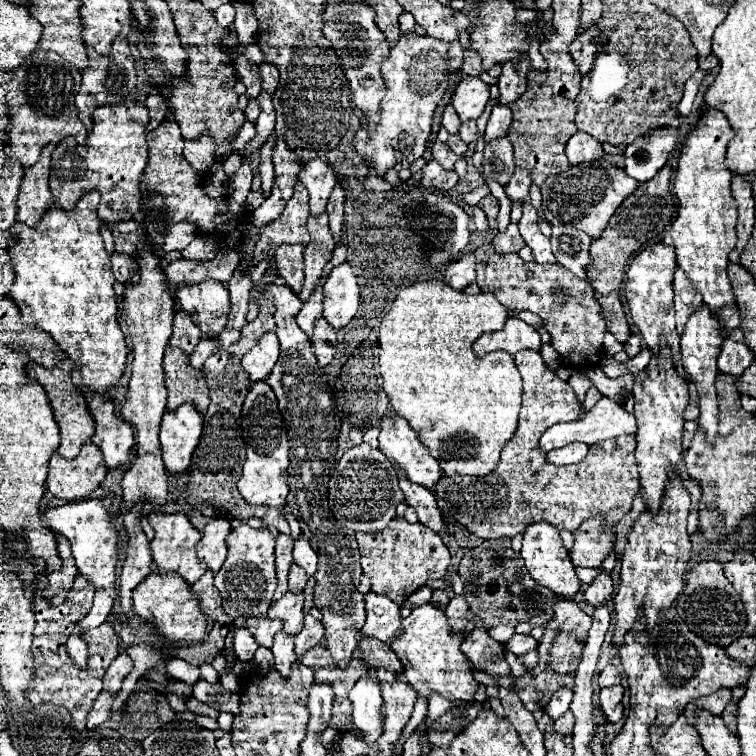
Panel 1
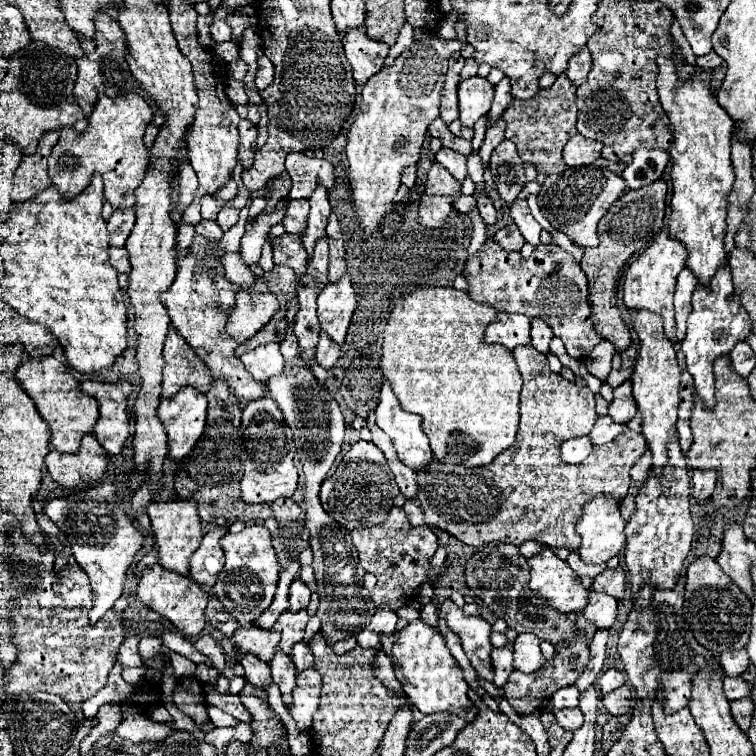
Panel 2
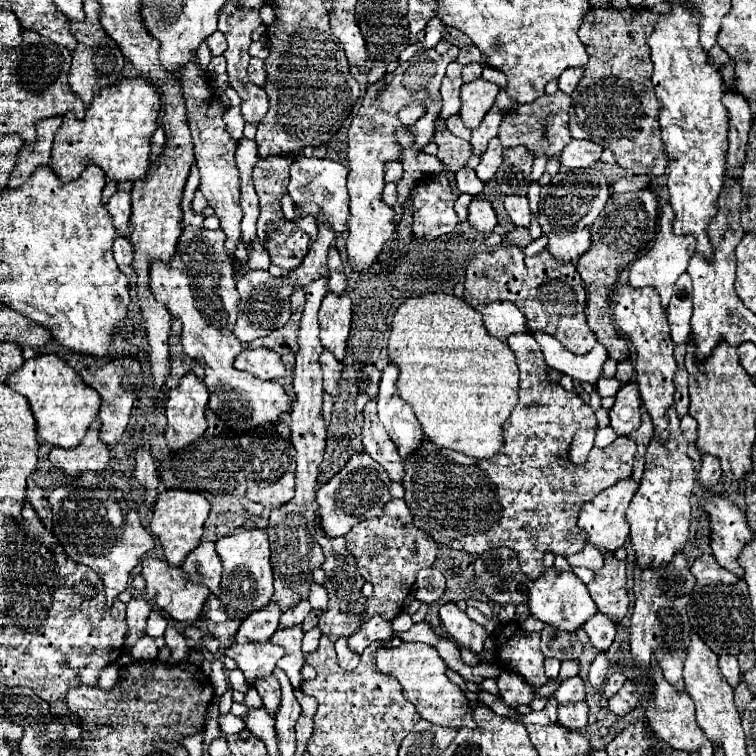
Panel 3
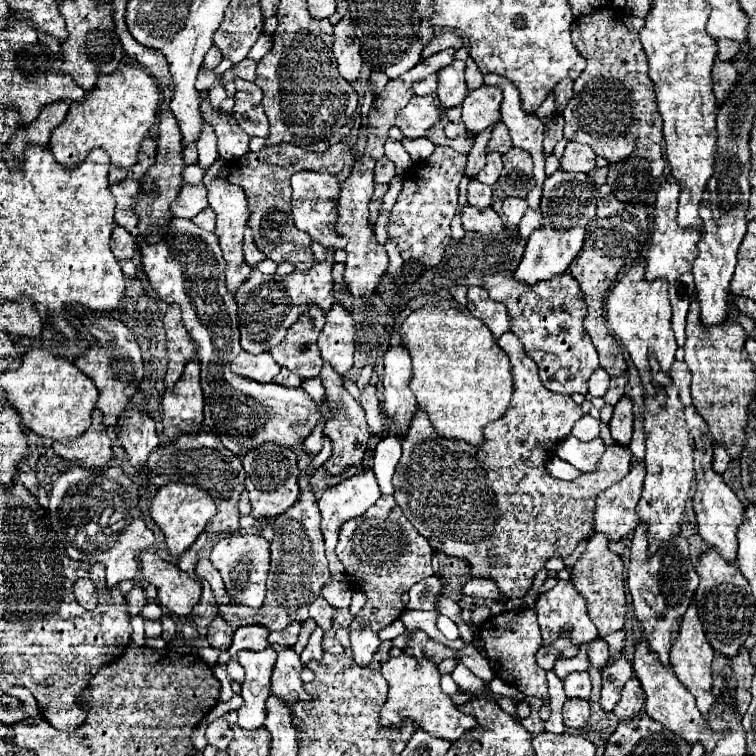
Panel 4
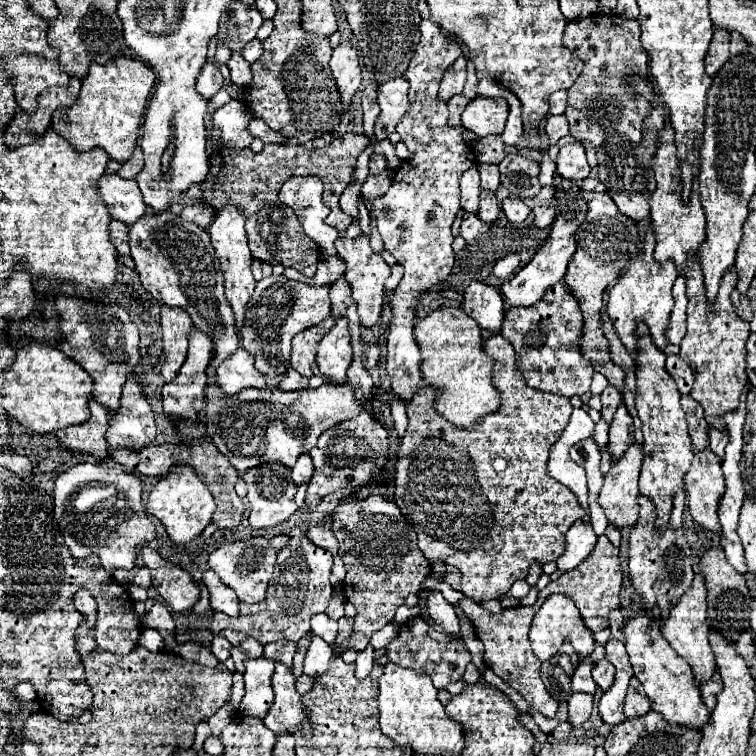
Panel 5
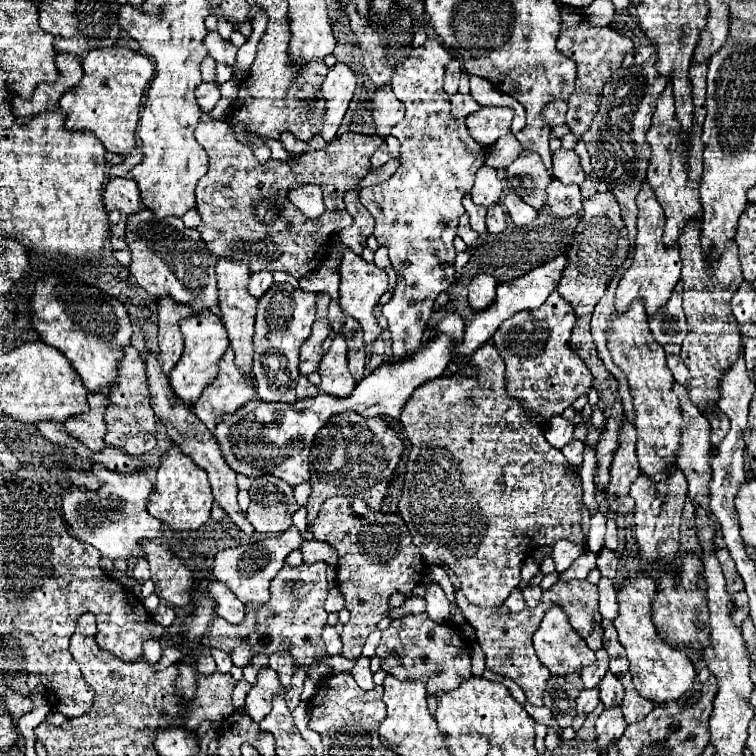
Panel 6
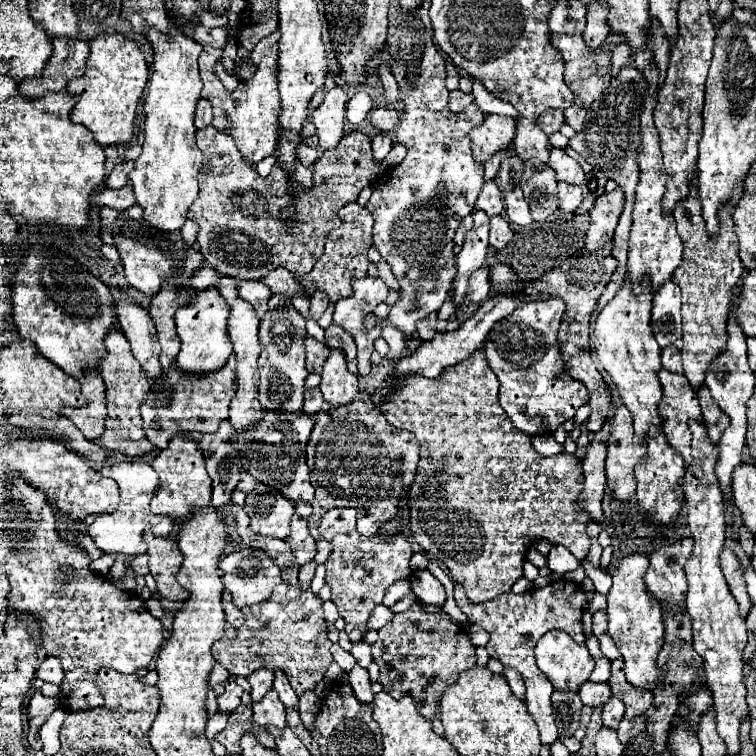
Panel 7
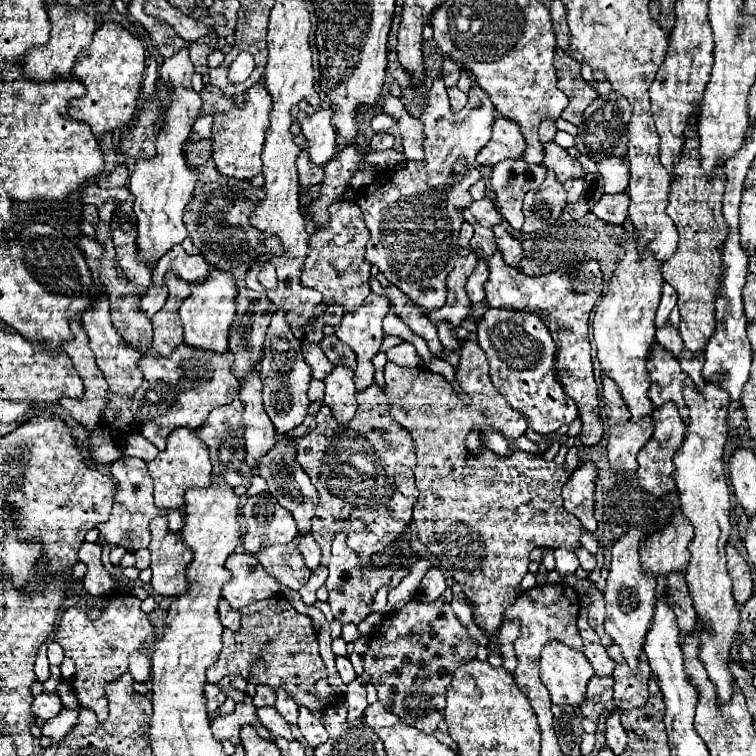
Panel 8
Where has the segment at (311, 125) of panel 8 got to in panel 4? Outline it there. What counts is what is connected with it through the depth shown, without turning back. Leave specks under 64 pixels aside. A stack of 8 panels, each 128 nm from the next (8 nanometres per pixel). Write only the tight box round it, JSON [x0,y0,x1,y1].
[332,16,362,82]

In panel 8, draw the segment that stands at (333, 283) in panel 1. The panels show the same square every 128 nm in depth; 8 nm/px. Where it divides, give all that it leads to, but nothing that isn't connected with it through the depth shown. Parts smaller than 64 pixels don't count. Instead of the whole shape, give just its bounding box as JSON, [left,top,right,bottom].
[324,366,356,424]

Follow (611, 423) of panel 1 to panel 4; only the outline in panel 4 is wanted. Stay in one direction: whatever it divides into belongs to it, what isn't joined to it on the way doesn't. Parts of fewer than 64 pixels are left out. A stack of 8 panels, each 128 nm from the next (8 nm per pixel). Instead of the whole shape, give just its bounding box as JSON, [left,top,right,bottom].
[554,435,604,474]

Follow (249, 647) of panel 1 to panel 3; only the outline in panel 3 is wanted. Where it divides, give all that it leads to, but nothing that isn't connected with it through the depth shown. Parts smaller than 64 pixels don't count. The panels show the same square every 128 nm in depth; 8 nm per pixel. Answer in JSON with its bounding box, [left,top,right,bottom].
[256,676,282,716]

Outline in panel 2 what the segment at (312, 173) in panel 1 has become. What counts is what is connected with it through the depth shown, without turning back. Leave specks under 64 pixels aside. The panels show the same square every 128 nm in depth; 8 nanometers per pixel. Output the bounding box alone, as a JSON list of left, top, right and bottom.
[304,188,330,256]

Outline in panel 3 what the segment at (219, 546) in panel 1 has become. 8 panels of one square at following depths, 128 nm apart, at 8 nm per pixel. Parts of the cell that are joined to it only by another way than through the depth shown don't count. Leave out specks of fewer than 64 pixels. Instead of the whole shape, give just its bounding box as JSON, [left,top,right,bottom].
[182,542,222,594]

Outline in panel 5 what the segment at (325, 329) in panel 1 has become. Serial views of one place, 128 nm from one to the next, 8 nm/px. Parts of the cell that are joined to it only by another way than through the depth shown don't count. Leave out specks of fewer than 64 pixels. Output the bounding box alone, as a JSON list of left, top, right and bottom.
[306,414,390,510]

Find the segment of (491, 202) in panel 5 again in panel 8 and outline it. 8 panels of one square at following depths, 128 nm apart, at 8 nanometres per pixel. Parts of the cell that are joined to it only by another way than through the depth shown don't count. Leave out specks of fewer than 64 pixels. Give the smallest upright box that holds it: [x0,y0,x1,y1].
[492,224,524,268]

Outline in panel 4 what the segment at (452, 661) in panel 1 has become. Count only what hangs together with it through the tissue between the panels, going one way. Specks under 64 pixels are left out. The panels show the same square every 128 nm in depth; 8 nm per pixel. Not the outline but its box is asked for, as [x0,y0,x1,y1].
[380,654,476,742]

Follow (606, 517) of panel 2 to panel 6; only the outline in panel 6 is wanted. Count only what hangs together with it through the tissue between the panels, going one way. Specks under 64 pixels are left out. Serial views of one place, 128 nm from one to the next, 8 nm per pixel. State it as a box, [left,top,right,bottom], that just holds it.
[606,420,640,514]

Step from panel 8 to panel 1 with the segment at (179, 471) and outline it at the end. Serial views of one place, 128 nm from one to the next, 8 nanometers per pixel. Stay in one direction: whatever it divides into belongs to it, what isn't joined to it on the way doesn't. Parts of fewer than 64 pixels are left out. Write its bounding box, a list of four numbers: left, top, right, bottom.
[148,512,204,584]

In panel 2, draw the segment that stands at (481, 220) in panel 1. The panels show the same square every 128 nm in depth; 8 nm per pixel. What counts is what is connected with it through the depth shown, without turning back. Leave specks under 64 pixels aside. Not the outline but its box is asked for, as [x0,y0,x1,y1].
[452,196,476,214]

